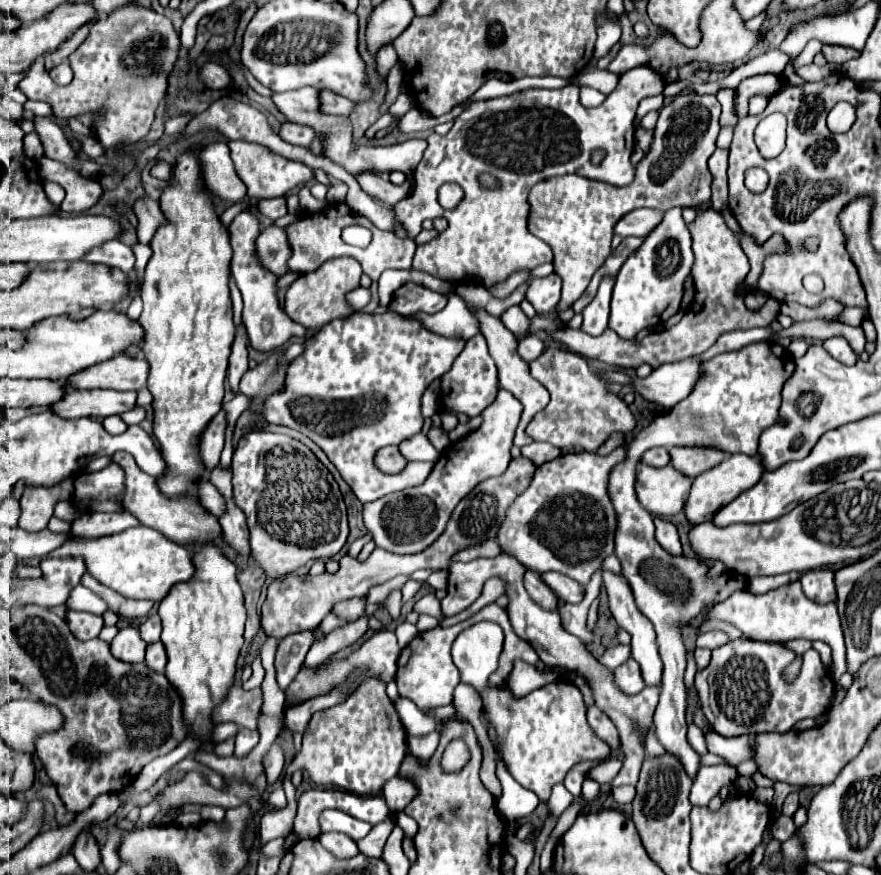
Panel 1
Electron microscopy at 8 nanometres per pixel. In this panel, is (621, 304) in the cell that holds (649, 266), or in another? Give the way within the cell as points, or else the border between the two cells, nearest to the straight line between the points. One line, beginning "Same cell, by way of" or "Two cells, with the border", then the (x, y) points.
Same cell, by way of (632, 286)

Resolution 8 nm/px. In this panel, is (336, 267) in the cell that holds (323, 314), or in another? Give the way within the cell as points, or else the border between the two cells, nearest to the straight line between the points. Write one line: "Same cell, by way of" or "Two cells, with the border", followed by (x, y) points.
Same cell, by way of (328, 305)

